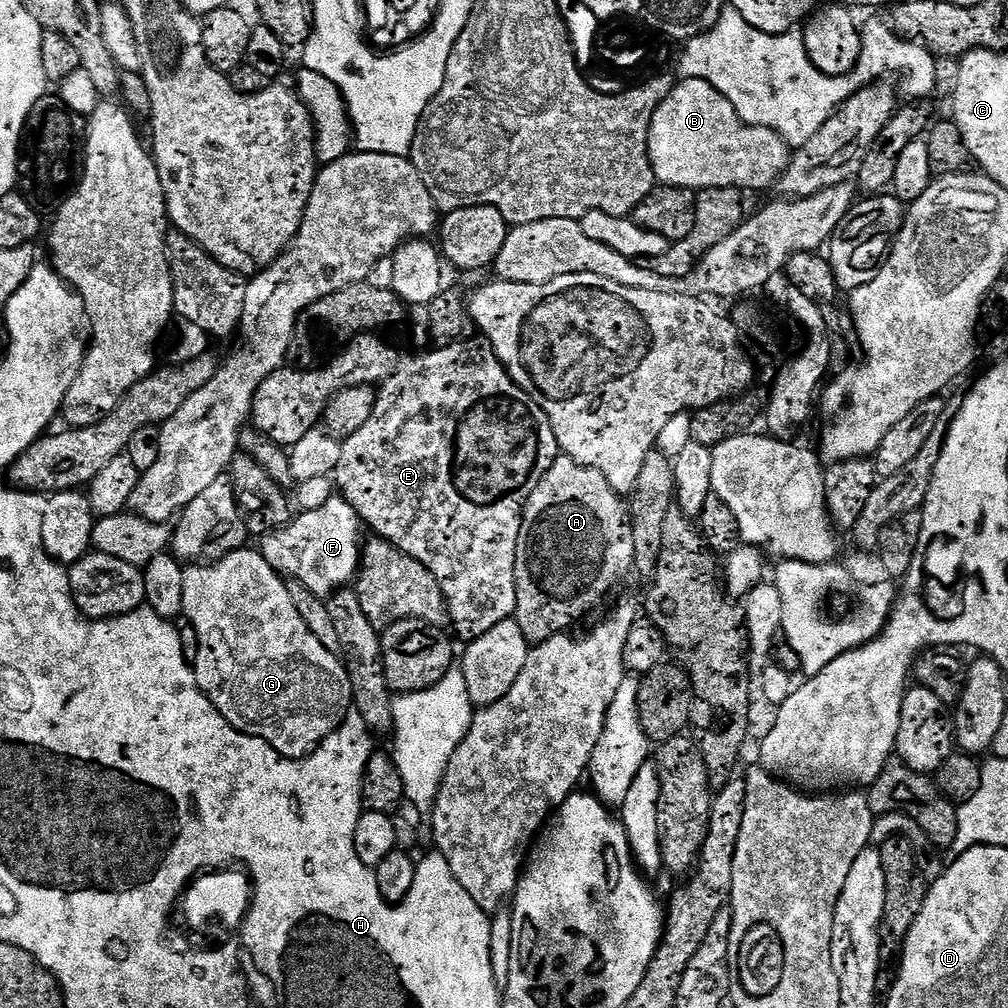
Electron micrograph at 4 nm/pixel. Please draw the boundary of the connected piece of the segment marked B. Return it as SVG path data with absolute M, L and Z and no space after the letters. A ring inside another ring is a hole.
M685 80L673 83L670 94L654 110L648 135L648 157L657 181L670 188L768 188L777 183L788 169L790 146L774 130L766 126L743 124L730 102L710 82Z

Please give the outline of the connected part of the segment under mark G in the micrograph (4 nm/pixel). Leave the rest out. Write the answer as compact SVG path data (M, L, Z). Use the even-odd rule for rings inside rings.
M245 546L238 552L224 556L221 560L185 567L184 616L192 623L192 628L196 631L197 638L200 639L200 653L197 654L196 660L194 656L196 681L200 691L219 710L222 718L226 718L226 722L230 722L230 726L234 726L239 732L248 733L249 736L261 736L274 750L278 750L278 754L282 754L288 760L301 761L305 756L312 755L316 740L320 740L320 736L331 734L332 728L336 728L336 720L340 720L340 716L344 716L344 708L349 708L353 704L352 683L343 659L337 653L326 650L326 646L322 646L322 642L318 642L318 638L314 638L314 634L310 630L310 626L306 626L302 614L298 614L298 609L294 606L294 598L290 598L290 590L285 577L272 569L270 562L266 562L266 558L259 550L252 549L251 552L250 549L251 547Z

